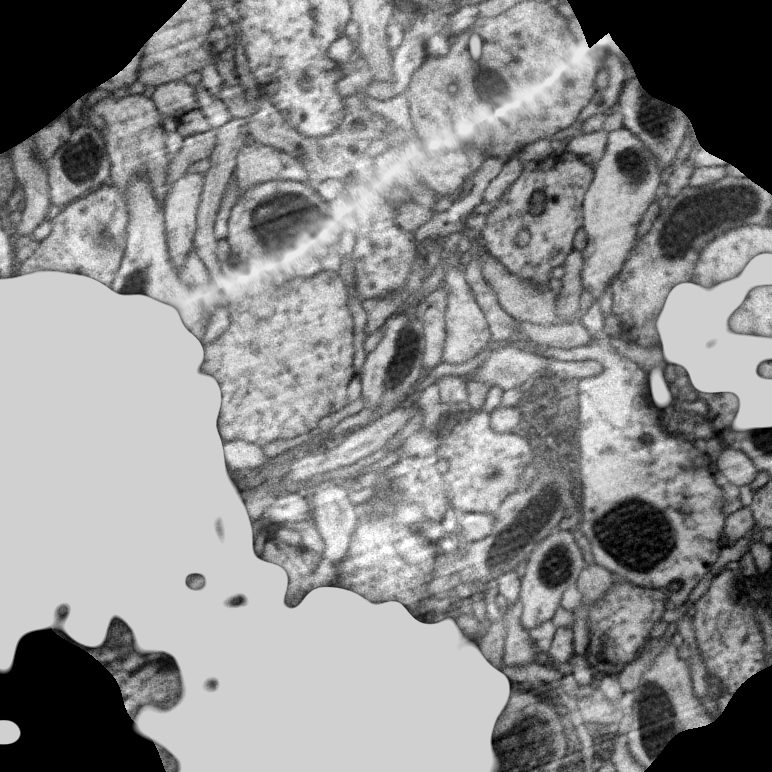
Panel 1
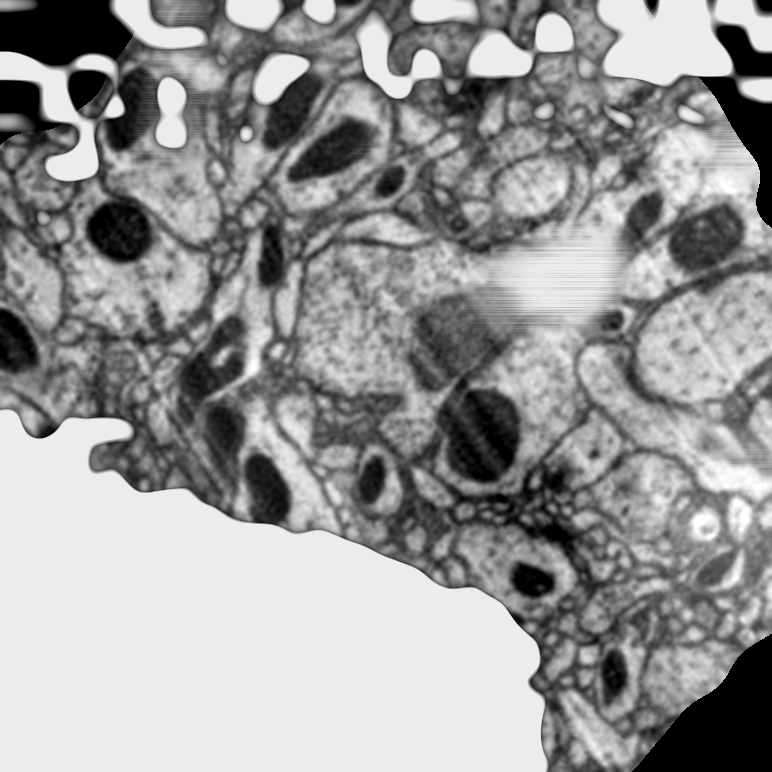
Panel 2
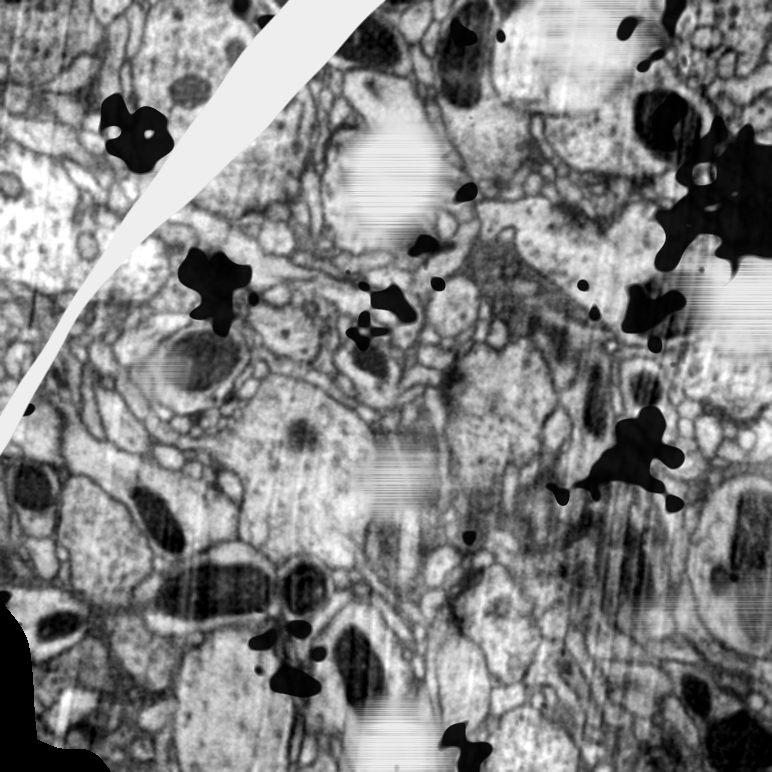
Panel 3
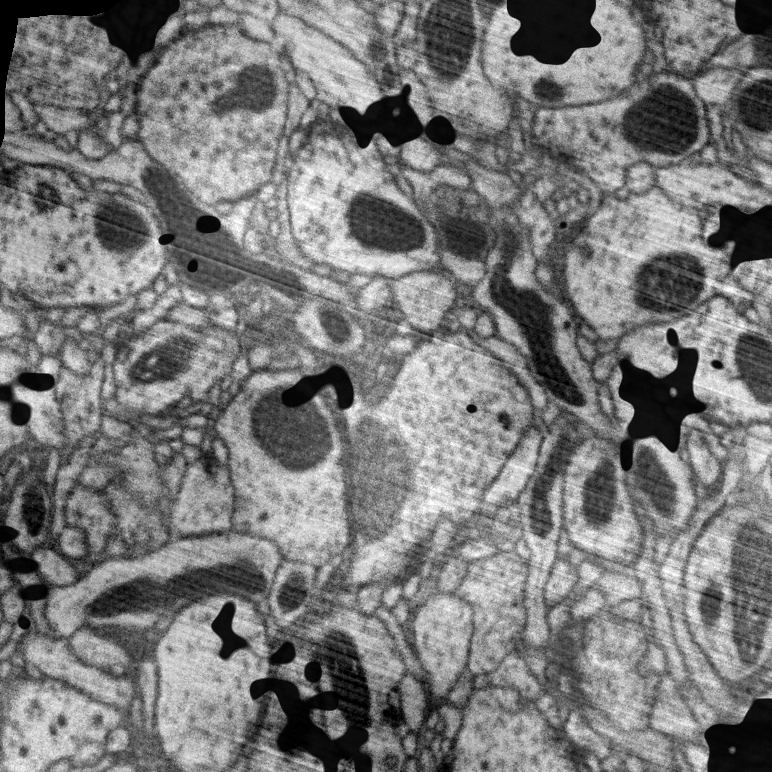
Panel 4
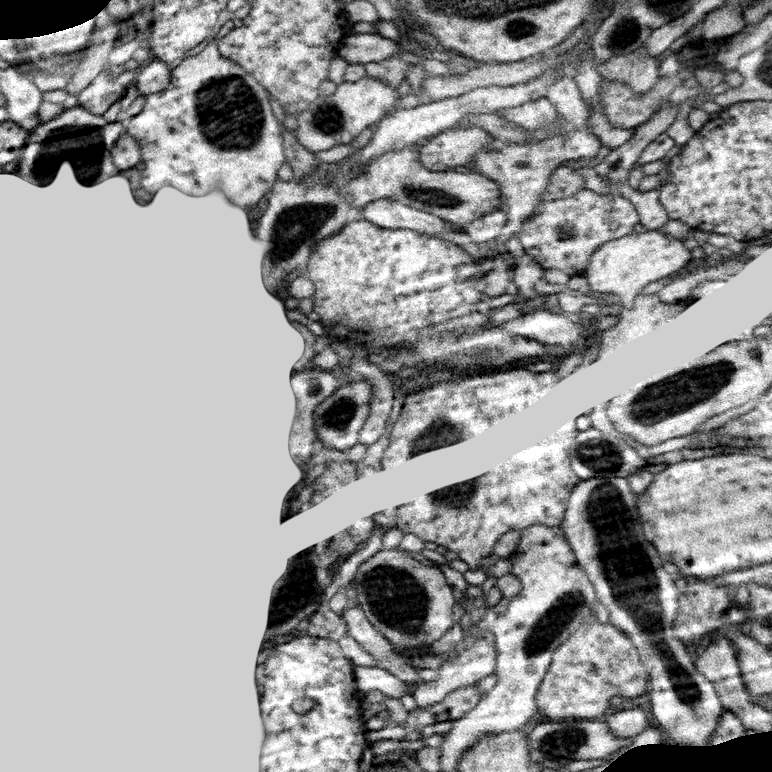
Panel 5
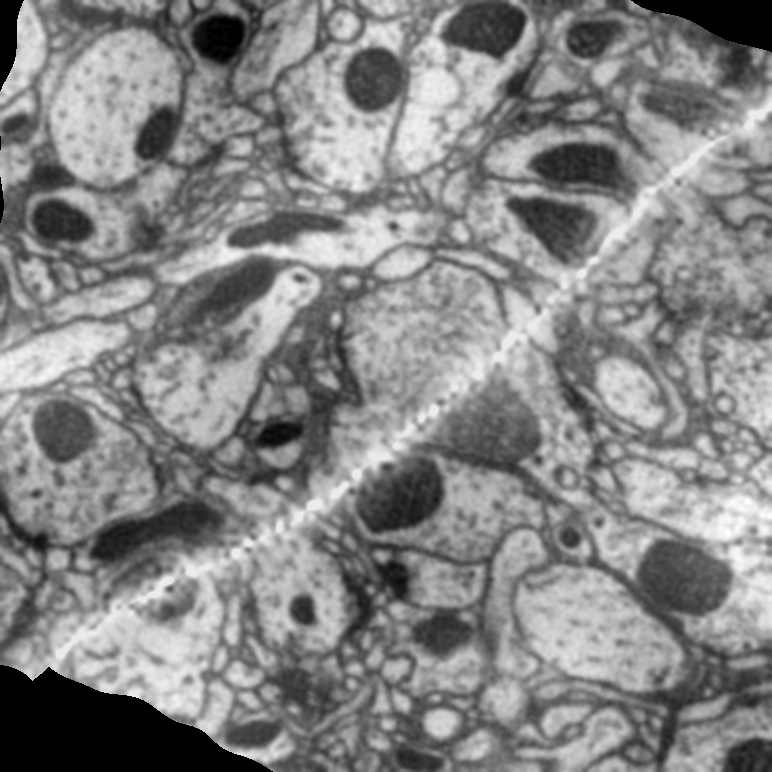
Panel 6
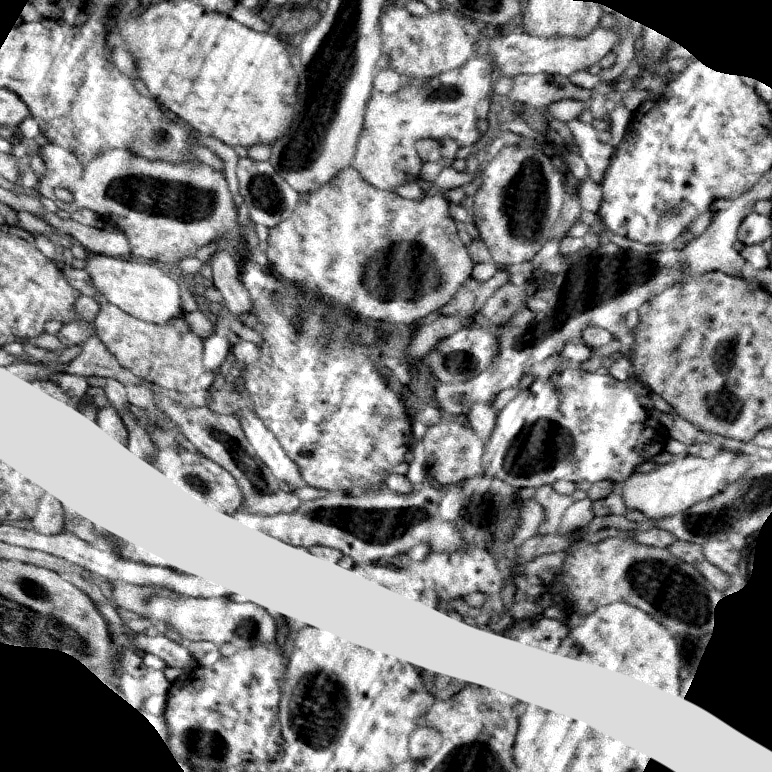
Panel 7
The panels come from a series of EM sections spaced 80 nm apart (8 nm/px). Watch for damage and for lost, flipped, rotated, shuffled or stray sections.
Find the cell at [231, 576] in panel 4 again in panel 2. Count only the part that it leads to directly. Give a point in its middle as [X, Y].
[719, 458]

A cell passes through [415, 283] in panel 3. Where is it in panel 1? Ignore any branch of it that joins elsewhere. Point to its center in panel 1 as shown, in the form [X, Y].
[570, 334]

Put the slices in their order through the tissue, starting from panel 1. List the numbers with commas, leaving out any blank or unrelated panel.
1, 3, 5, 7, 4, 2, 6

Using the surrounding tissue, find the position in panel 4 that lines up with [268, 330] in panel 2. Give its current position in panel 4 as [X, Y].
[505, 332]

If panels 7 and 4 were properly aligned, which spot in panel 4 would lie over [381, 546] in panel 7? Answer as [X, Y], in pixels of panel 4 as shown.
[552, 309]

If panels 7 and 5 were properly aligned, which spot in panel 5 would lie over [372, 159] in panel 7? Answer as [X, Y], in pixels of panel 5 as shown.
[547, 547]

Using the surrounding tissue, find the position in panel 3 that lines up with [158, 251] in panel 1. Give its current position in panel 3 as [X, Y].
[146, 478]

